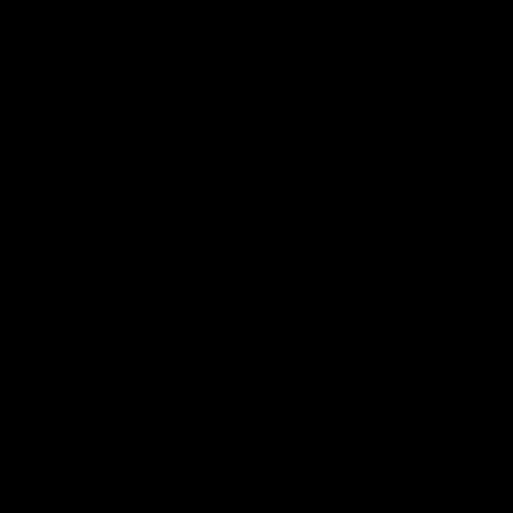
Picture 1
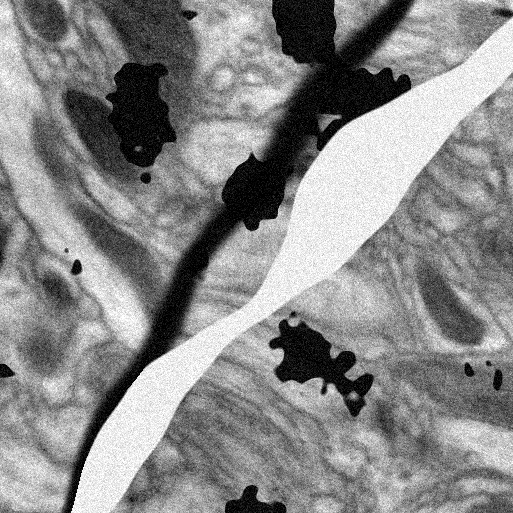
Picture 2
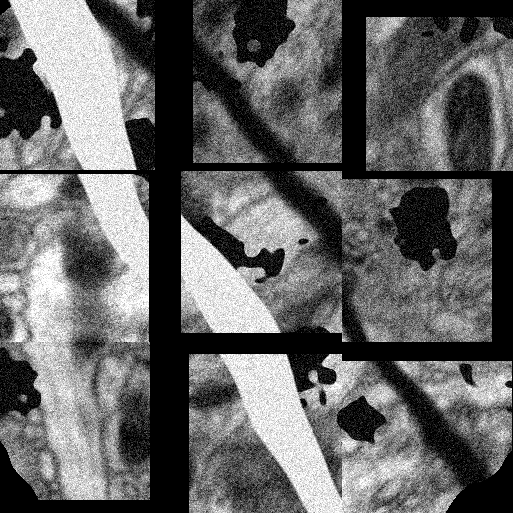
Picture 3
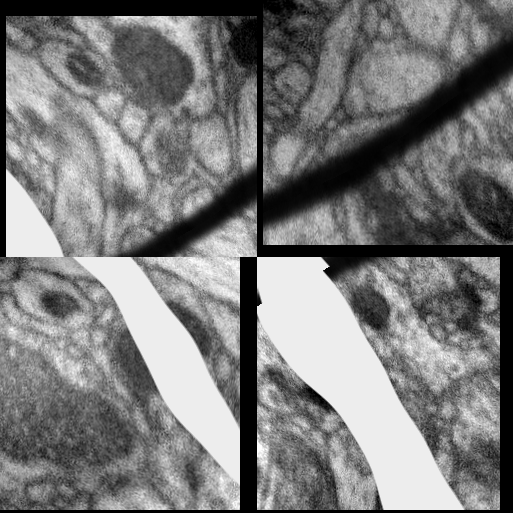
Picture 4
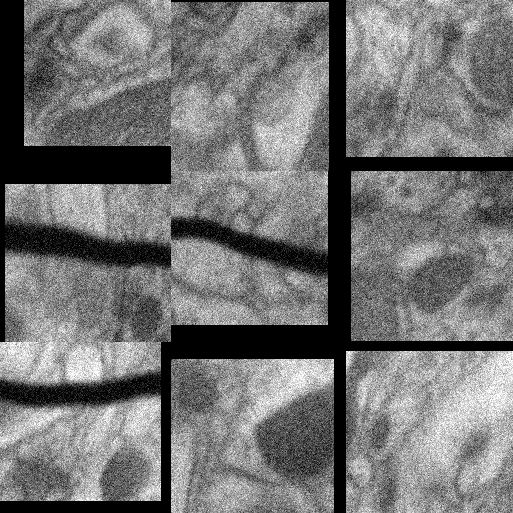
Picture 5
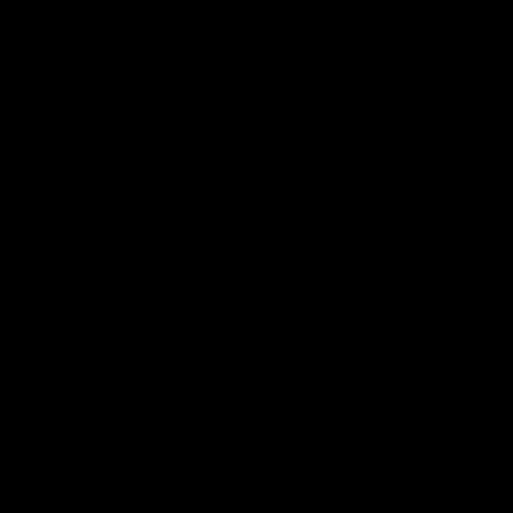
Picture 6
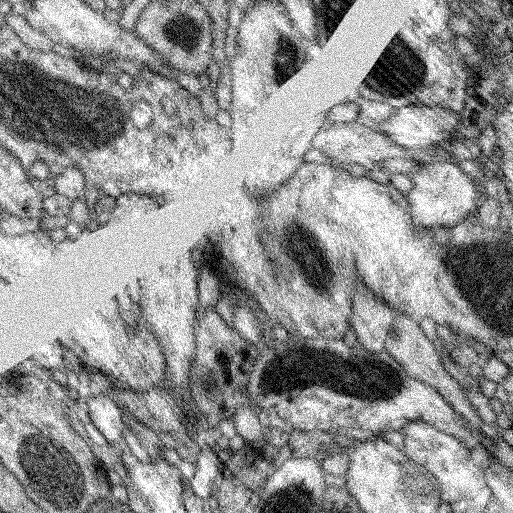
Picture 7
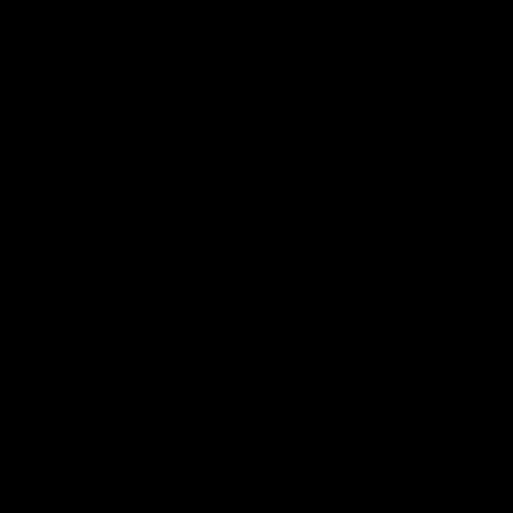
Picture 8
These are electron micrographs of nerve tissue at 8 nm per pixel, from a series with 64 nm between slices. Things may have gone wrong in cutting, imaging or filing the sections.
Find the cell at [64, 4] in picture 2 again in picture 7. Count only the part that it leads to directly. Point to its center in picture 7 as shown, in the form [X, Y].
[67, 20]

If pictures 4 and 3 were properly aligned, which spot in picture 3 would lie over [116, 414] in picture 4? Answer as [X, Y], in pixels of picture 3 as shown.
[216, 470]

